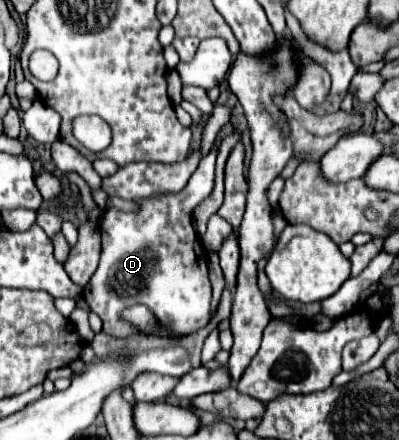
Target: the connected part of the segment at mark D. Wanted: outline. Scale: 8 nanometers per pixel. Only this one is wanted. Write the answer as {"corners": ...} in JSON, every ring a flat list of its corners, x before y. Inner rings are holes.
{"corners":[[219,143,205,159,201,159,197,171,181,193,137,201,137,213,121,213,115,209,105,211,99,223,103,237,101,261,83,289,83,299,89,303,91,311,101,317,105,333,113,337,139,333,135,327,129,327,119,319,119,311,137,303,147,305,159,323,175,333,179,331,179,335,195,333,209,323,211,283,207,277,207,251,191,225,191,213,213,191,217,153],[121,289,129,289,129,293,123,293]]}

